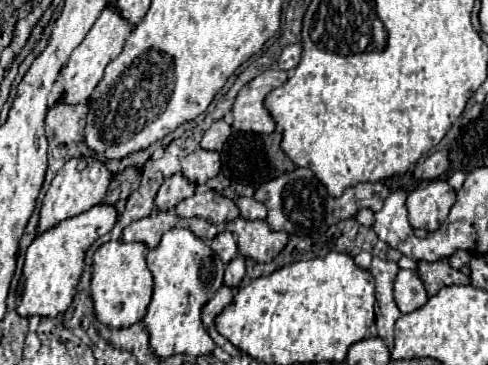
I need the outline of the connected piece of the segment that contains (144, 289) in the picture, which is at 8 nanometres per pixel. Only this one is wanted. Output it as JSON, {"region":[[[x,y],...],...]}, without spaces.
{"region":[[[110,240],[94,252],[94,276],[92,276],[92,300],[96,318],[110,328],[126,328],[140,322],[146,314],[152,296],[154,278],[146,266],[146,246],[140,242]]]}

